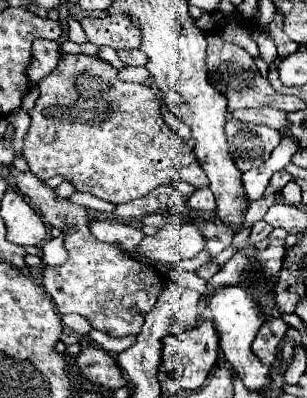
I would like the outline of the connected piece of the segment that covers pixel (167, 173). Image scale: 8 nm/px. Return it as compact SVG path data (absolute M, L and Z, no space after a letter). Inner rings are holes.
M66 53L56 69L38 83L38 89L40 99L30 111L32 123L24 139L22 157L28 161L30 171L42 181L64 175L66 181L74 183L76 191L88 191L114 205L146 197L156 187L170 185L174 179L184 179L196 189L208 187L206 175L192 149L164 123L156 93L146 85L122 81L118 69L108 61L84 53Z

